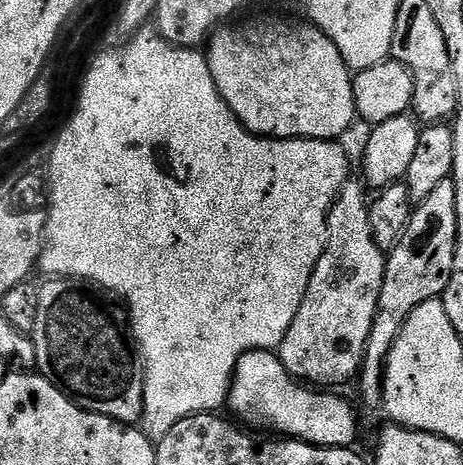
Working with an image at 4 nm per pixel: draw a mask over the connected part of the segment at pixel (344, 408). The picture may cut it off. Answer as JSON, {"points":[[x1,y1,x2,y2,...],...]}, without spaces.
{"points":[[249,351,233,370,227,407,238,415,236,418,242,424,262,427,269,431,265,433,298,439,300,443,310,443,316,447,352,448,357,439,357,415,352,405,337,395,340,394,326,393,294,379,283,365,280,354]]}

